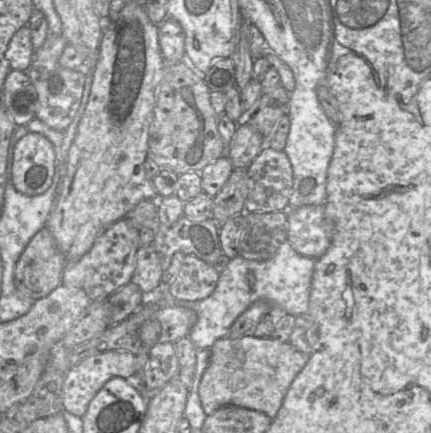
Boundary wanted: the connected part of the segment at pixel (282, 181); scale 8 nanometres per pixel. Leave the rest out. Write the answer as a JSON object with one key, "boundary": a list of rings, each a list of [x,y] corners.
{"boundary":[[[265,145],[246,171],[246,213],[288,210],[293,170],[284,151]]]}

